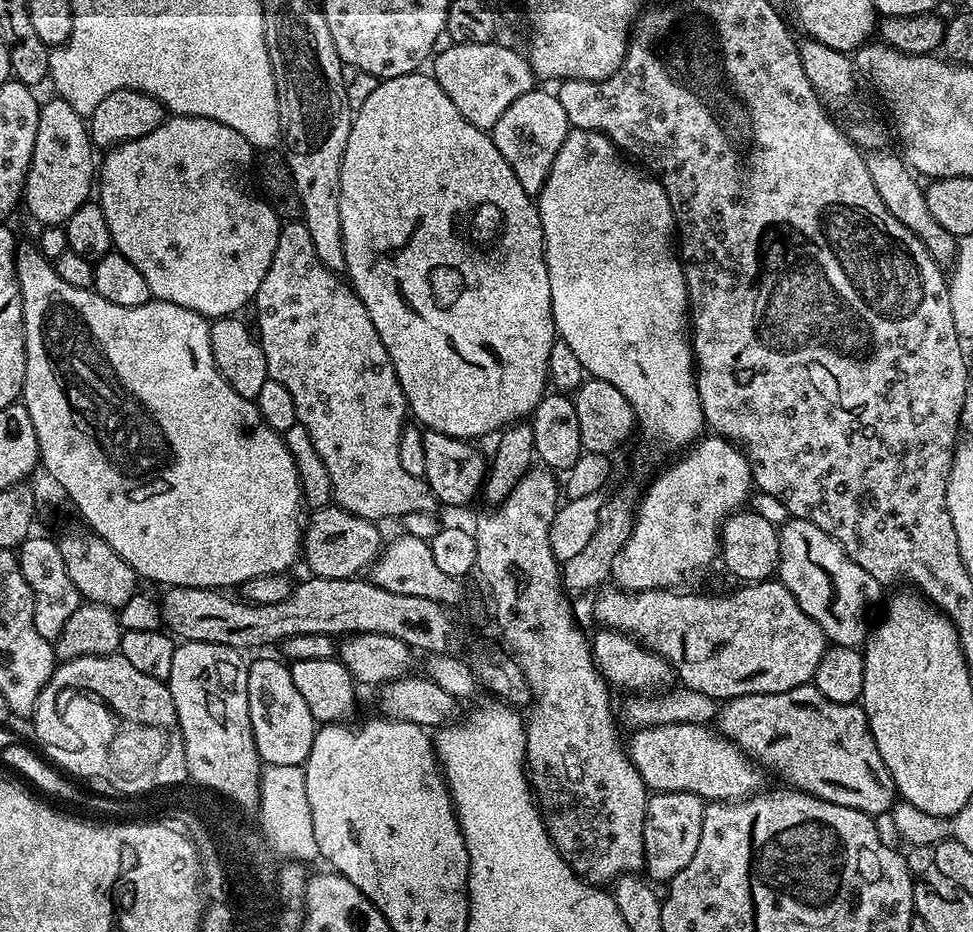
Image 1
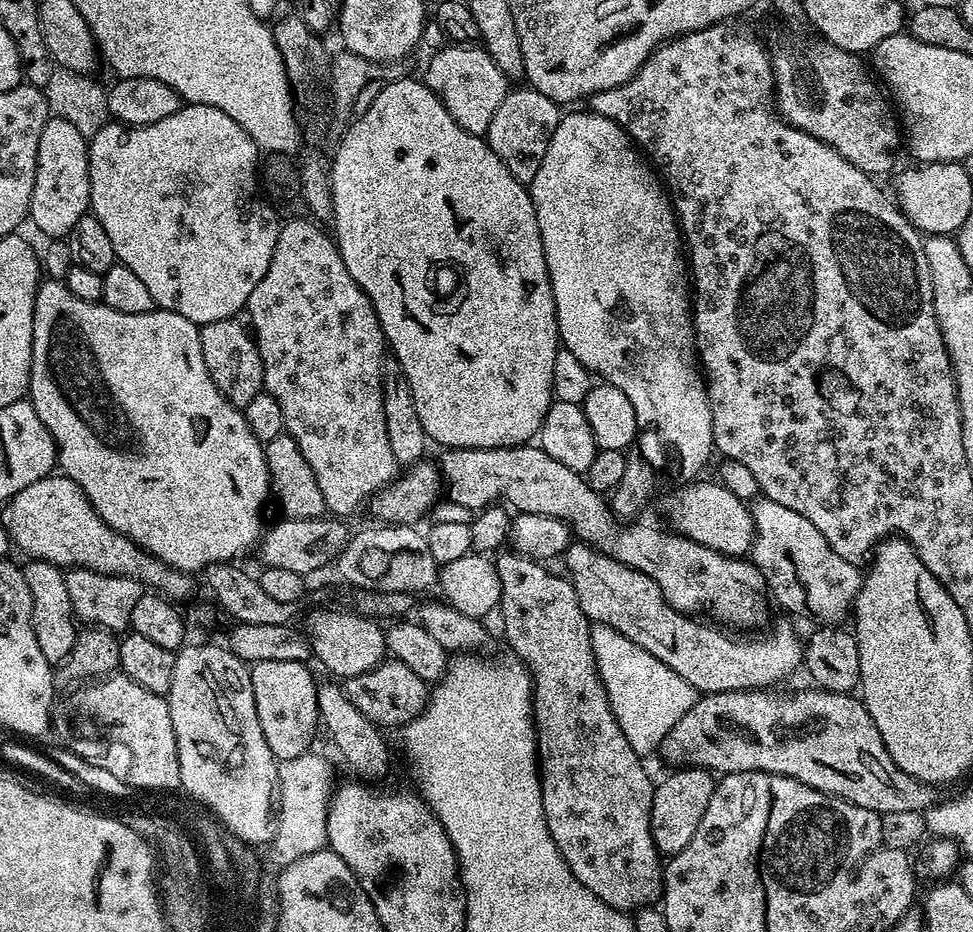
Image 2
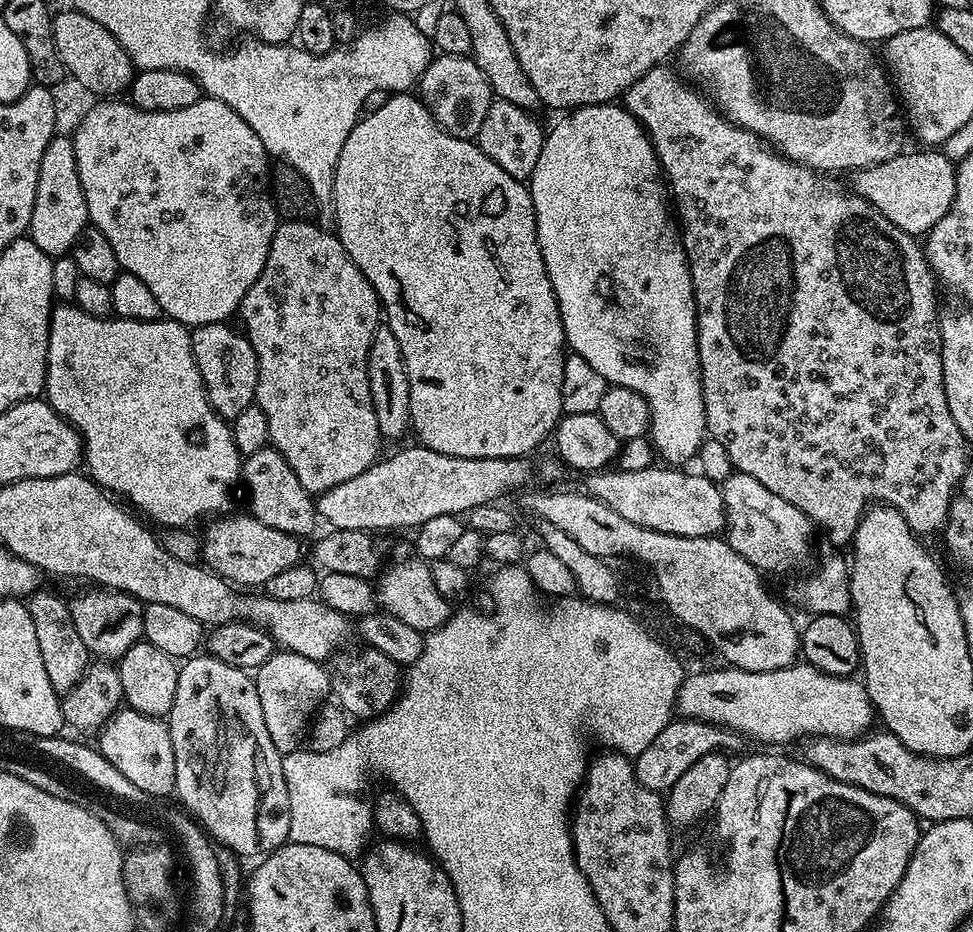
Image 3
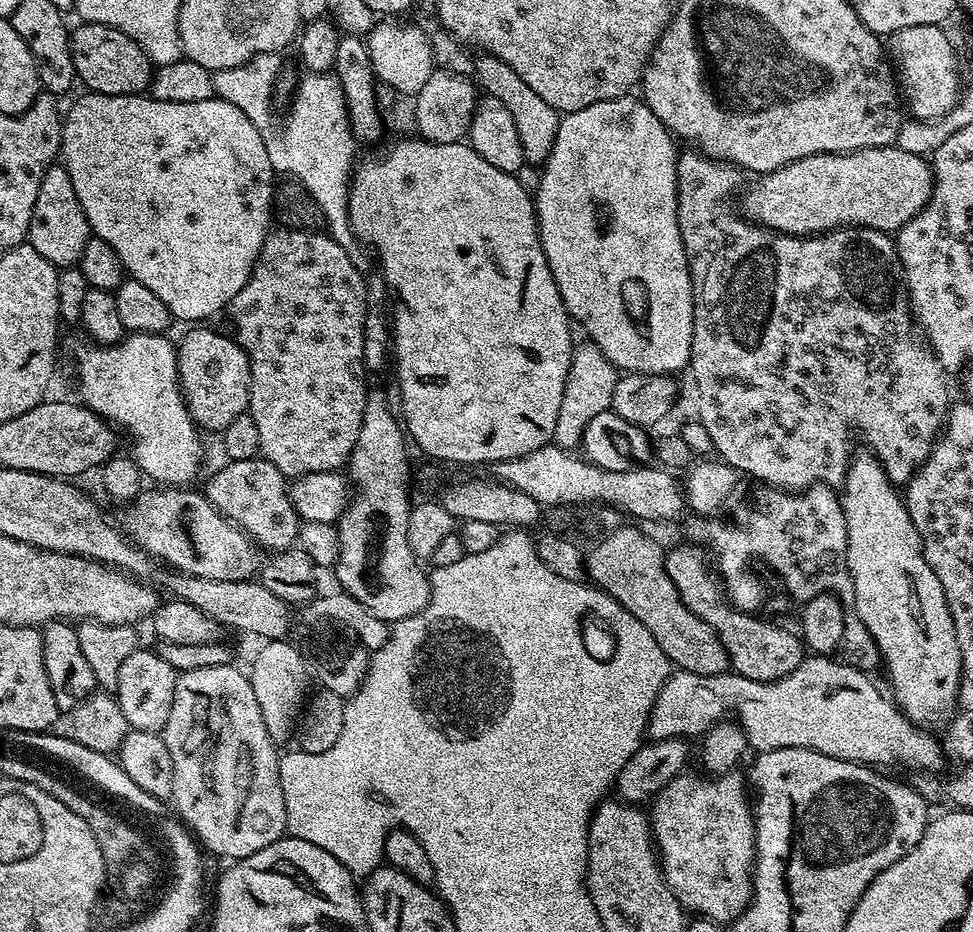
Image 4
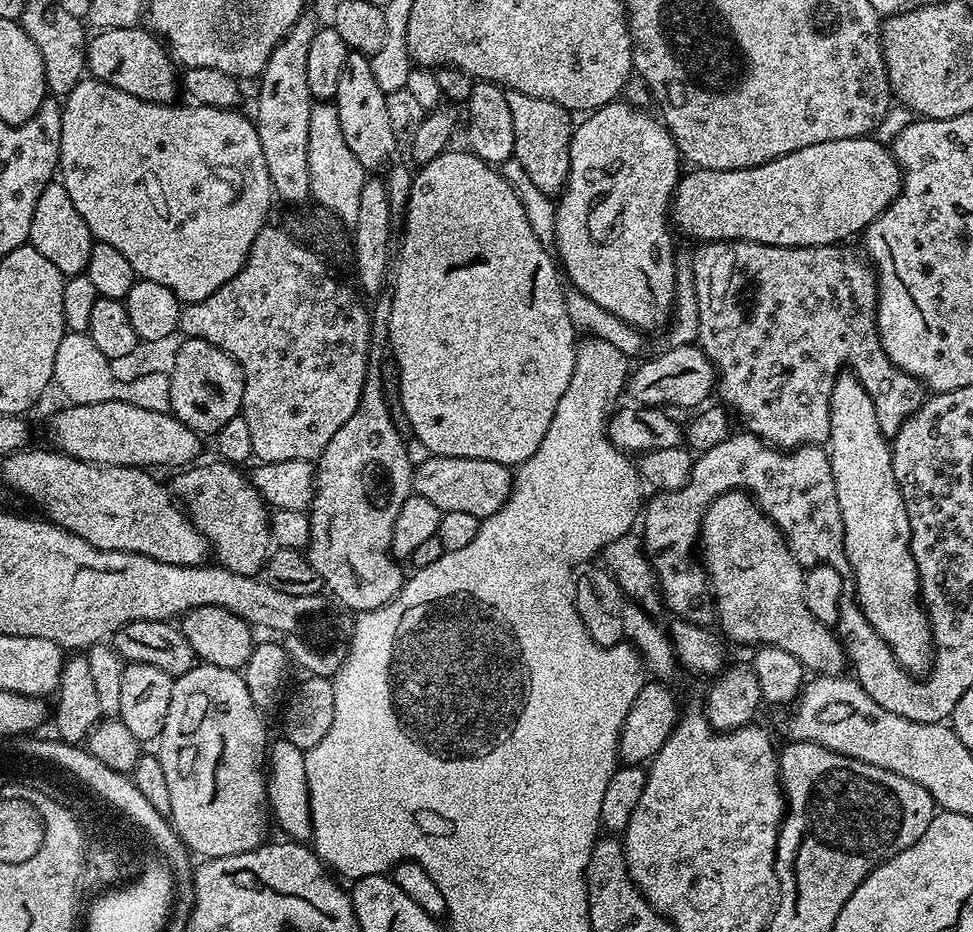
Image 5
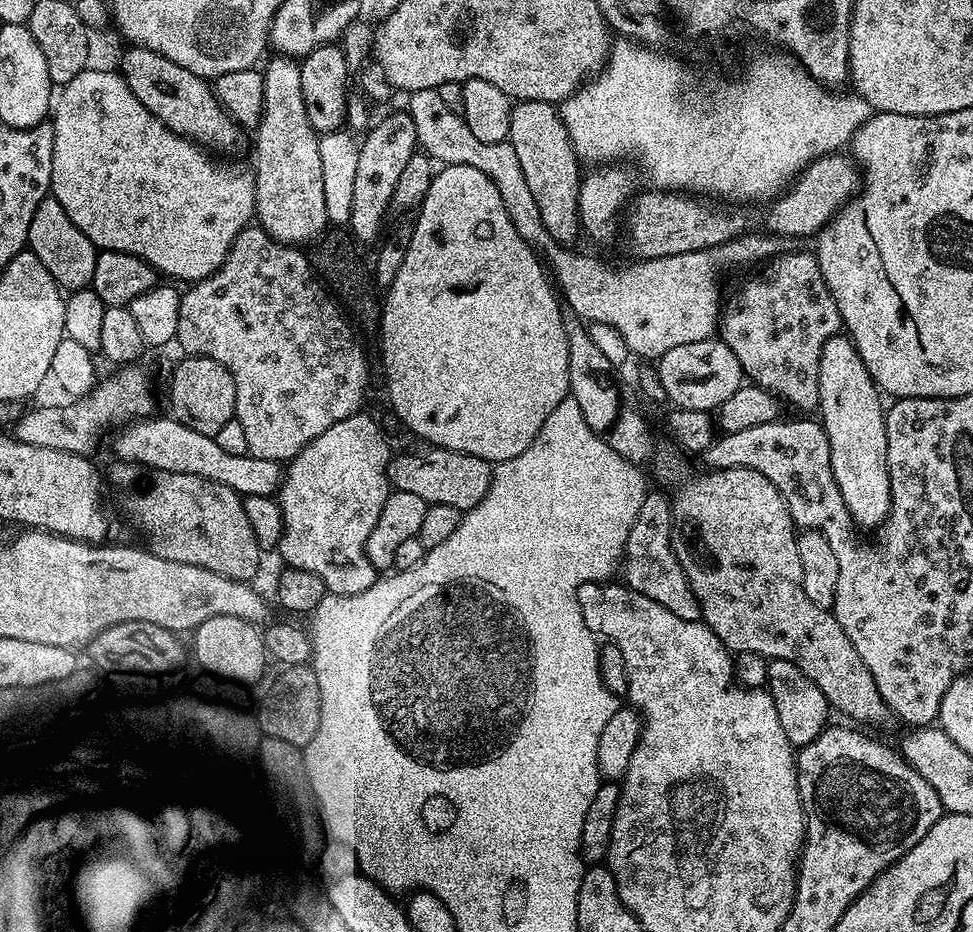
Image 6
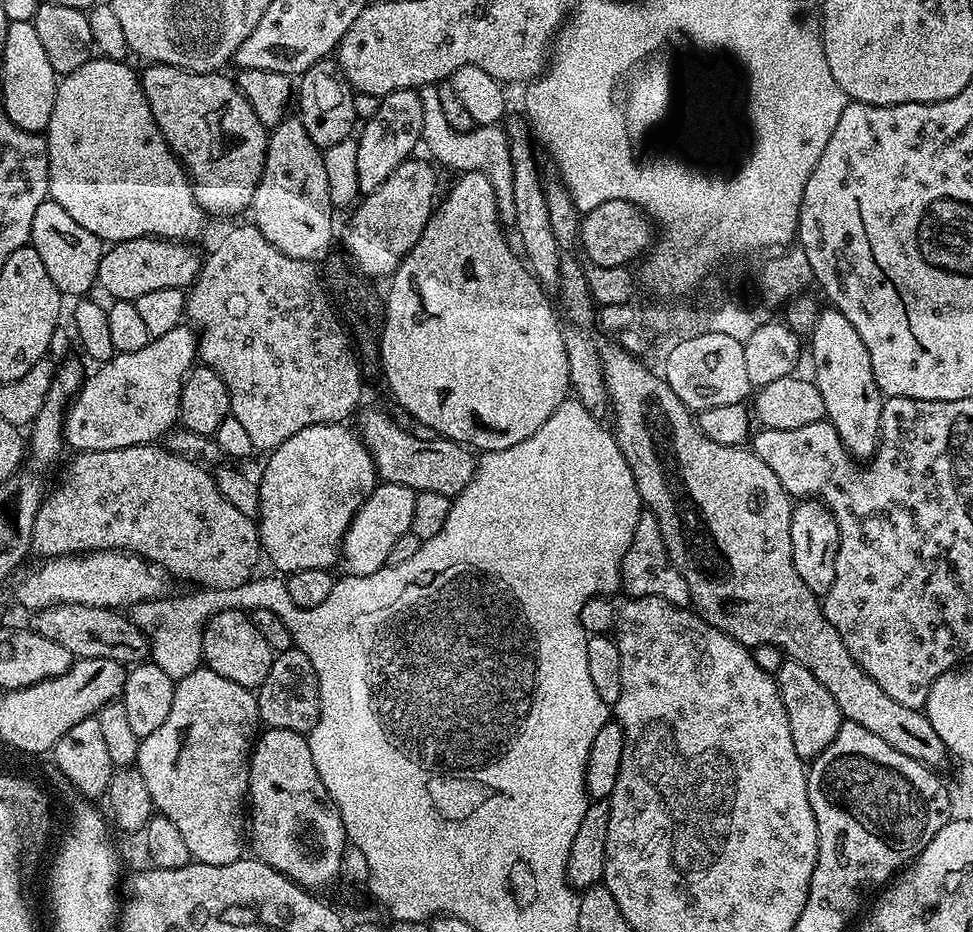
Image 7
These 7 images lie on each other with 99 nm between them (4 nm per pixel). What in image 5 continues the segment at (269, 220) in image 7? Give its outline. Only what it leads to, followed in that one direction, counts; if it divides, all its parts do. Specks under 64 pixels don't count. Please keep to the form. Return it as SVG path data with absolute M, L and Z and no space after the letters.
M311 10L301 12L292 29L282 37L278 46L274 46L266 66L258 77L260 89L256 92L256 116L254 115L258 142L262 142L262 154L266 154L266 170L270 170L273 193L279 199L281 196L288 206L303 205L312 194L308 169L308 139L310 138L310 114L314 101L310 94L310 85L306 83L306 61L310 55L310 38L314 38L317 27L318 21Z

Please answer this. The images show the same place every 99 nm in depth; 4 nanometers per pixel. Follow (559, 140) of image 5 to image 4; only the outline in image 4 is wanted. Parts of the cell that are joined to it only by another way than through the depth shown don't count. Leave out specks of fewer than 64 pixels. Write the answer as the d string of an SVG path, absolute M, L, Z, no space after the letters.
M484 54L476 60L474 80L487 95L498 98L506 110L510 110L514 118L514 126L518 129L518 138L522 141L522 152L525 161L532 166L543 165L554 150L554 140L558 138L558 126L562 119L561 113L556 111L550 102L545 102L516 71L510 70L506 62Z

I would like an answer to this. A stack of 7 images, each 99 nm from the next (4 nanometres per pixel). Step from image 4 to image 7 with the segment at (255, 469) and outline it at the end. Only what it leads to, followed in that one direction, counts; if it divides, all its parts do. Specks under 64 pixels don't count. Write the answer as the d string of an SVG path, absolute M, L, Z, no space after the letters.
M159 443L126 446L122 450L76 452L73 457L56 489L53 492L51 489L40 504L31 545L37 557L131 552L149 564L157 564L169 577L189 580L192 586L201 589L242 586L257 575L256 563L262 560L257 521L226 502L218 490L215 475L199 468L204 466L195 459L174 454Z

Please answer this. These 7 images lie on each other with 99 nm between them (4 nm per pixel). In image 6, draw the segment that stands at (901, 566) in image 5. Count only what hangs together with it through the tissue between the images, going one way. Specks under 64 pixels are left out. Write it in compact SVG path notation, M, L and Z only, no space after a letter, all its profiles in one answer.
M834 335L826 342L826 346L822 346L822 358L818 366L818 394L818 419L824 425L826 438L830 442L830 470L834 470L834 482L838 482L838 490L842 490L842 502L846 502L853 521L861 529L879 529L892 510L892 472L888 468L886 404L880 401L882 393L870 378L866 362L862 362L855 344L847 335Z

